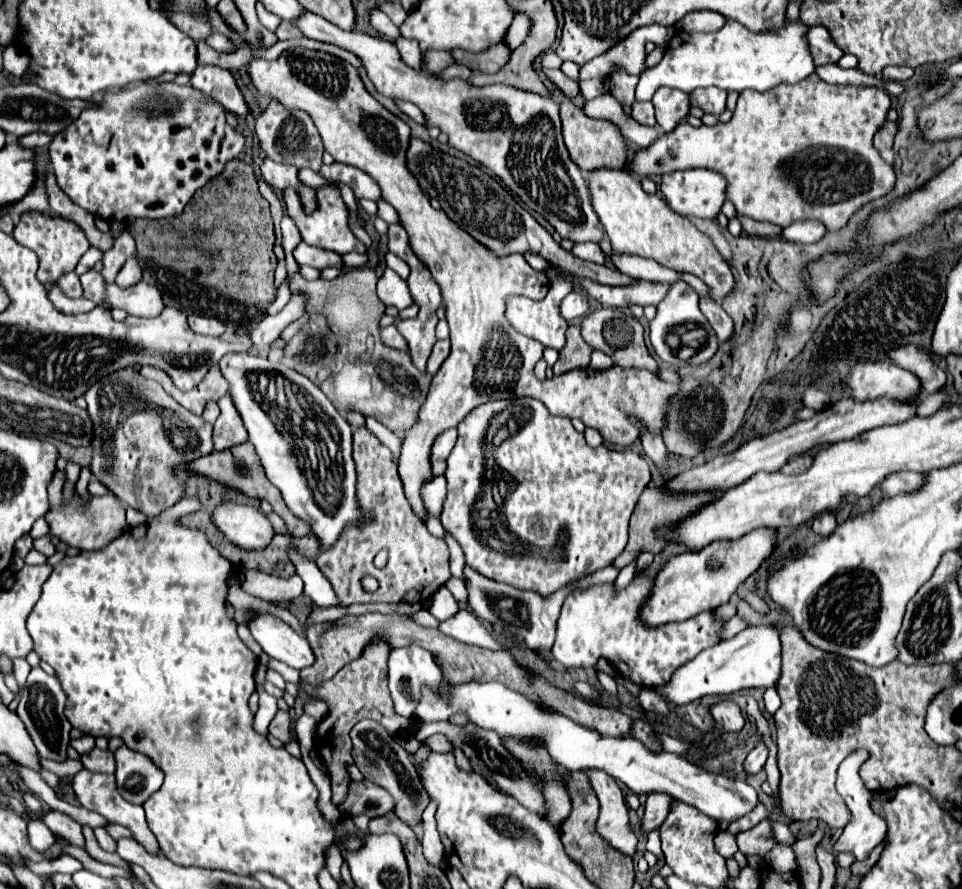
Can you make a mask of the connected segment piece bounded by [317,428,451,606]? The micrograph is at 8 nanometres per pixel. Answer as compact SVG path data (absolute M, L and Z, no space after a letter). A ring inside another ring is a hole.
M357 428L353 432L353 460L355 460L355 468L357 468L357 500L365 512L375 514L375 520L367 526L361 526L361 528L349 528L345 532L345 536L341 536L341 540L331 550L321 552L317 556L319 570L327 576L337 598L345 606L355 604L355 602L391 602L391 604L397 604L397 602L425 602L425 600L429 600L451 578L449 550L447 550L445 540L431 536L429 530L411 512L411 506L405 498L403 486L401 486L401 480L397 474L397 464L395 464L393 452L385 444L381 444L381 440L375 434L371 434L367 428ZM383 548L389 552L389 560L387 560L387 566L383 570L379 570L379 568L375 568L373 558ZM365 574L371 574L379 580L377 592L369 594L363 590L361 578Z

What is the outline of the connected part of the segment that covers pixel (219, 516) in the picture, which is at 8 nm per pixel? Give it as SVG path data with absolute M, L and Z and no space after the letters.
M221 502L213 510L213 522L225 538L245 550L265 548L275 534L273 526L261 512L239 502Z

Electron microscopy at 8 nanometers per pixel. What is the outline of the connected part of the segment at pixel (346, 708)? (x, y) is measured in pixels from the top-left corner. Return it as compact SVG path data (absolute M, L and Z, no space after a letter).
M375 640L365 648L365 652L361 654L359 660L343 666L339 670L339 674L335 678L327 680L325 684L311 688L311 686L301 682L303 690L309 696L317 696L317 698L325 700L329 706L329 714L317 726L317 752L331 772L331 788L333 788L333 802L335 804L341 804L345 800L345 794L347 794L349 776L345 772L345 766L353 764L349 732L359 720L371 718L371 720L387 726L387 730L391 734L407 734L407 732L411 732L411 728L415 730L413 718L403 718L403 716L393 712L393 700L391 700L389 688L387 688L387 656L389 656L389 650L391 648L383 640Z

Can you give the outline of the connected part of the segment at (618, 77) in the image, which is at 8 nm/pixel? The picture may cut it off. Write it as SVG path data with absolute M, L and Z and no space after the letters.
M613 70L611 72L611 94L621 102L621 104L633 104L635 102L635 86L637 78L631 78L625 70Z

